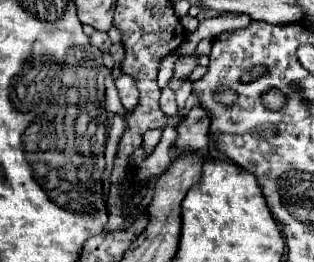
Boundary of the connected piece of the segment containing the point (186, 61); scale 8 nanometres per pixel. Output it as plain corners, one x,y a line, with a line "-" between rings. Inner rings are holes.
198,54
194,56
180,56
176,60
176,68
174,68
174,78
172,78
172,88
176,88
176,82
178,80
188,80
188,76
192,74
192,70
198,66

